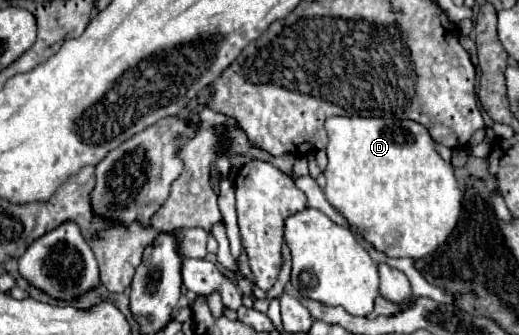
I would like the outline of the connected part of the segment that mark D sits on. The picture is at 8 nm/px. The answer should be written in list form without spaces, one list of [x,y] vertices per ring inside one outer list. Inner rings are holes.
[[[330,117],[324,127],[328,133],[326,199],[348,219],[350,227],[388,257],[422,259],[434,253],[458,223],[462,191],[452,165],[438,155],[426,127],[408,119],[384,117]]]

